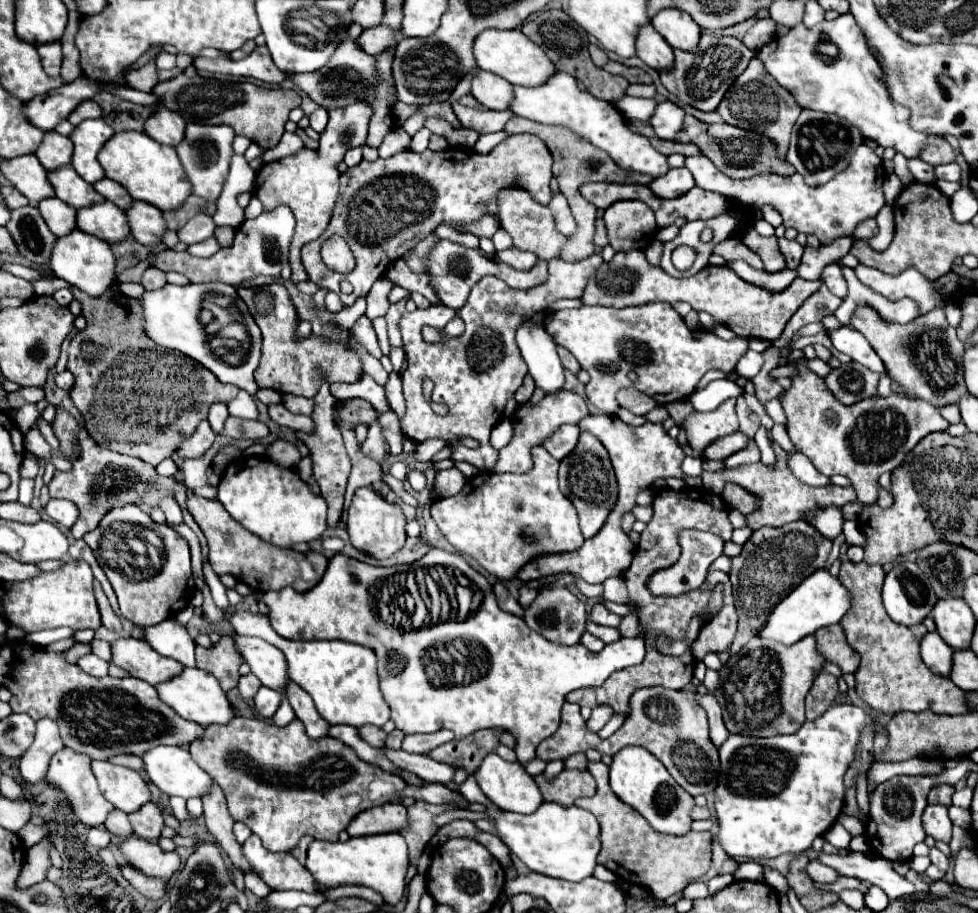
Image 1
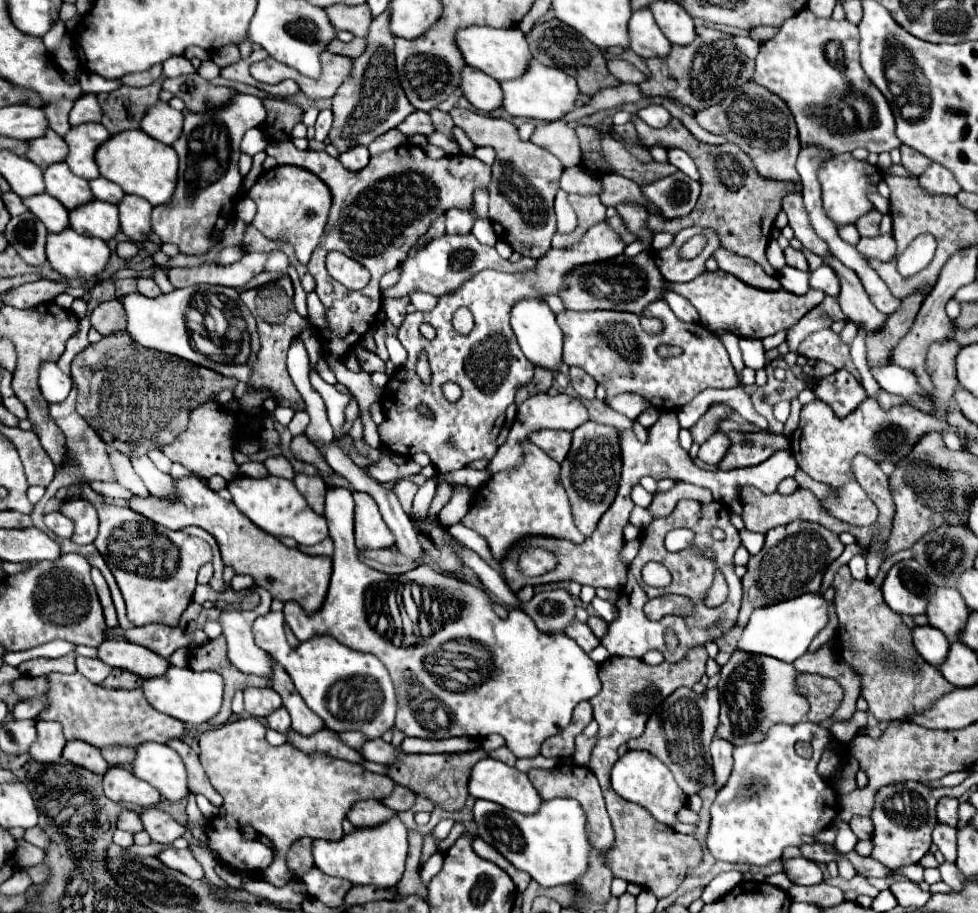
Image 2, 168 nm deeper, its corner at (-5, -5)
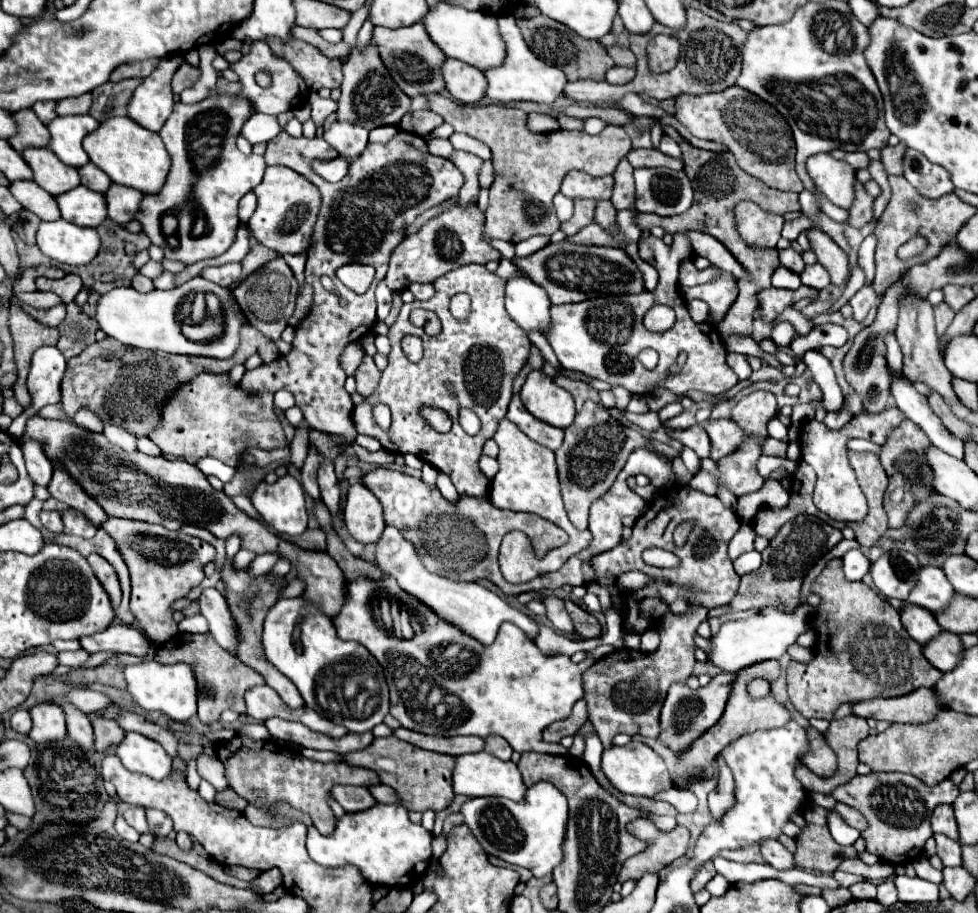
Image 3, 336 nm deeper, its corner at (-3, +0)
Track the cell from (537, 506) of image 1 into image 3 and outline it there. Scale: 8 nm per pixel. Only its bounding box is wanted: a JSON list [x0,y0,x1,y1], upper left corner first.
[491,418,591,558]

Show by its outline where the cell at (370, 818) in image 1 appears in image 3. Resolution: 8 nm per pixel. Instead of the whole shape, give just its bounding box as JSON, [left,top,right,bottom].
[333,784,375,812]

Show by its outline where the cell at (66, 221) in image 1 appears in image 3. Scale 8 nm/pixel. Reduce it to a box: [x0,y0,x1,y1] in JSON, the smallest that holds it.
[9,180,61,220]

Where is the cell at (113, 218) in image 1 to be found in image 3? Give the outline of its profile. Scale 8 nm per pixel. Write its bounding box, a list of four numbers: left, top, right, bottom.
[57,186,107,228]

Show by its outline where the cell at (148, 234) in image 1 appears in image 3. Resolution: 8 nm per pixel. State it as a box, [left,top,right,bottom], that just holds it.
[105,184,143,226]

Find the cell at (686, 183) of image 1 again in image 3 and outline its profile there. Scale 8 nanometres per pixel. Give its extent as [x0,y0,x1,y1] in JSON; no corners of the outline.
[633,168,693,216]

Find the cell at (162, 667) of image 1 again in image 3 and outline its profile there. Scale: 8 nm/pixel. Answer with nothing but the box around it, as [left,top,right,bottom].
[79,622,149,656]

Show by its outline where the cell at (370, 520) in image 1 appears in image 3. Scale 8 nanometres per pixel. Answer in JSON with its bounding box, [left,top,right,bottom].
[343,484,385,544]

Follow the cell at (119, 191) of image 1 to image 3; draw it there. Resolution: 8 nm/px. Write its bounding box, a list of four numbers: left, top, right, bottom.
[79,162,111,194]

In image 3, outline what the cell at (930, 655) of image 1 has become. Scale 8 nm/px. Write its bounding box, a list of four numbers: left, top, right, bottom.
[899,602,941,646]

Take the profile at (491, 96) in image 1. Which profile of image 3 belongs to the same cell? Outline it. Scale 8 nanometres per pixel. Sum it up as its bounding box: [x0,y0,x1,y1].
[441,58,485,104]

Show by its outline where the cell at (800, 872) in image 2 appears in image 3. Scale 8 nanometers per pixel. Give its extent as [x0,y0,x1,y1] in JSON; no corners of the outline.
[759,838,795,870]

